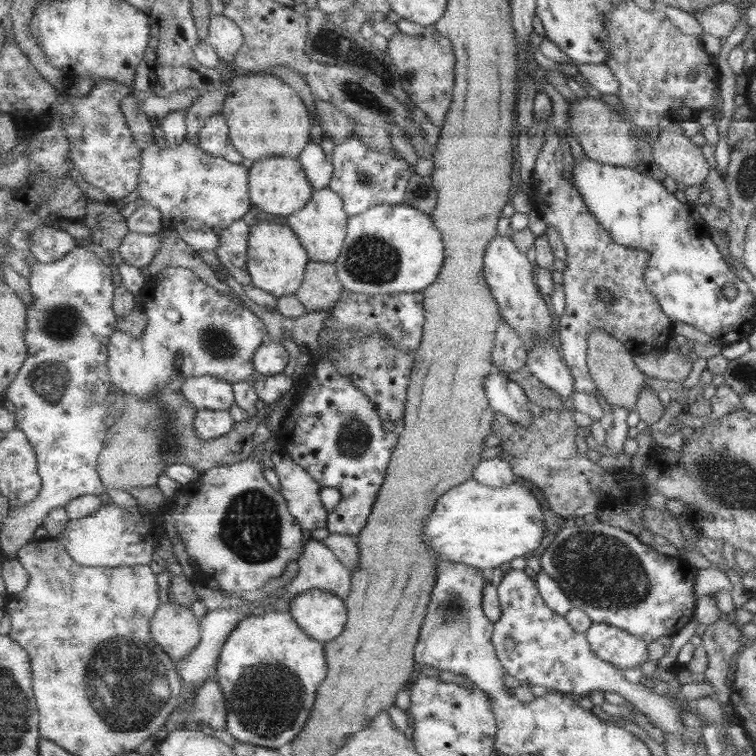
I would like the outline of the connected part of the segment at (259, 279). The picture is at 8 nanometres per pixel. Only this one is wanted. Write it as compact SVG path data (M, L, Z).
M257 220L250 228L247 264L254 285L277 298L285 294L295 295L303 284L310 261L306 247L286 221L273 223Z

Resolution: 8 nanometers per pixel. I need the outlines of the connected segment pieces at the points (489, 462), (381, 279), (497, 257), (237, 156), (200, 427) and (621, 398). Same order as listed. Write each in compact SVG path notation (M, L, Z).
M493 453L484 457L474 472L474 478L479 482L497 488L513 484L515 476L509 462Z
M379 205L363 214L350 216L348 236L340 258L335 262L338 277L350 291L368 294L414 293L425 290L438 280L446 261L446 244L442 232L435 226L430 214L411 205Z
M497 234L487 249L485 265L486 281L493 290L494 297L497 298L502 316L518 331L519 336L526 343L528 353L532 348L534 334L546 336L557 342L557 335L553 334L555 326L553 326L549 304L545 302L545 296L539 292L539 286L535 284L537 266L532 255L519 250L513 238L501 237Z
M218 111L206 119L203 128L199 131L198 144L205 152L225 158L229 162L242 164L245 158L238 152L230 140L230 127L223 112Z
M198 410L194 417L194 429L203 440L219 439L230 433L236 420L229 411Z
M597 329L588 336L588 367L591 377L598 386L606 402L622 406L630 411L636 410L640 394L647 386L645 374L635 362L635 354L614 335Z

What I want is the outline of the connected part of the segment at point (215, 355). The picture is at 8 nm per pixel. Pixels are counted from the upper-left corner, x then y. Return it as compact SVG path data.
M170 266L155 276L151 275L143 290L147 297L139 299L139 305L144 308L143 311L150 321L142 336L133 337L117 330L110 338L108 369L119 391L138 399L150 399L156 395L155 390L168 384L178 372L185 378L210 375L231 384L253 382L258 377L254 367L254 356L269 337L266 323L258 314L239 305L221 290L212 288L191 269L182 266Z

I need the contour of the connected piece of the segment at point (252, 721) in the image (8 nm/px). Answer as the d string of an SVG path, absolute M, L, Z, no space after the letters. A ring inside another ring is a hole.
M287 611L268 612L239 621L237 629L226 642L218 664L218 681L227 701L227 728L235 742L248 742L267 748L292 744L305 728L315 704L321 682L327 678L324 644L313 639Z

